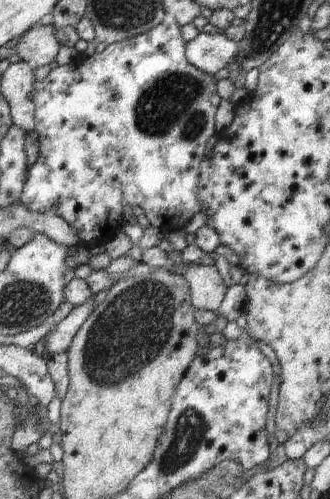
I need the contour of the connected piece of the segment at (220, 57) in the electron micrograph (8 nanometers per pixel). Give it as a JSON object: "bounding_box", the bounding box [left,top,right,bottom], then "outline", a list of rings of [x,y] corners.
{"bounding_box":[186,33,239,77],"outline":[[[200,33],[186,44],[187,62],[217,77],[223,75],[238,54],[239,45],[224,33]]]}

